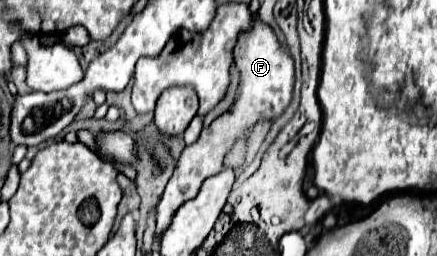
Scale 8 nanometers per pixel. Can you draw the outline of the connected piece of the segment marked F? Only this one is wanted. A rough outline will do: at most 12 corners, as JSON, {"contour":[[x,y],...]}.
{"contour":[[259,16],[233,49],[231,110],[179,156],[157,204],[157,240],[235,142],[277,120],[295,62]]}

